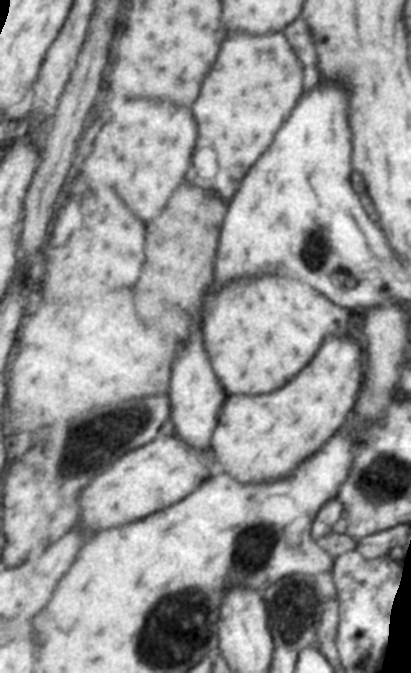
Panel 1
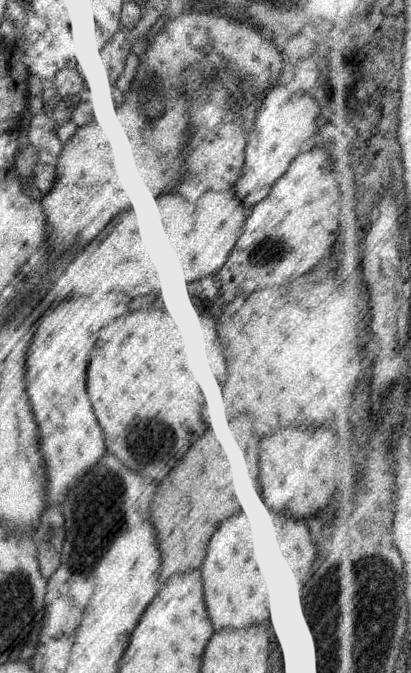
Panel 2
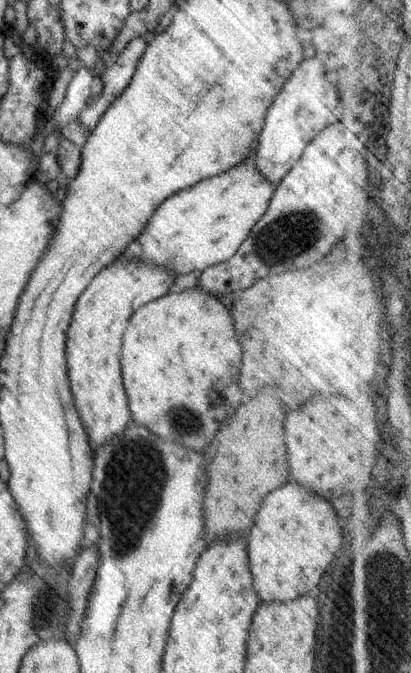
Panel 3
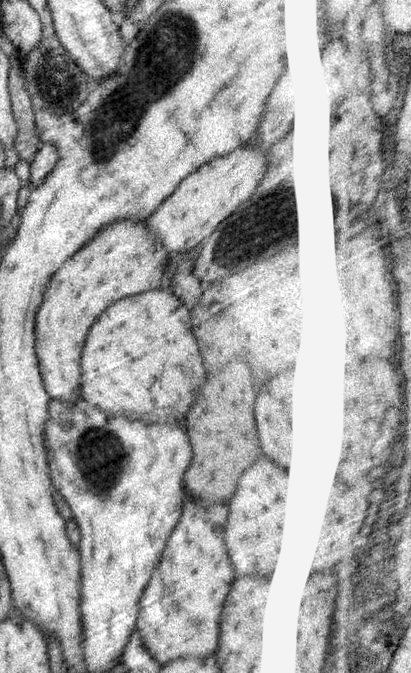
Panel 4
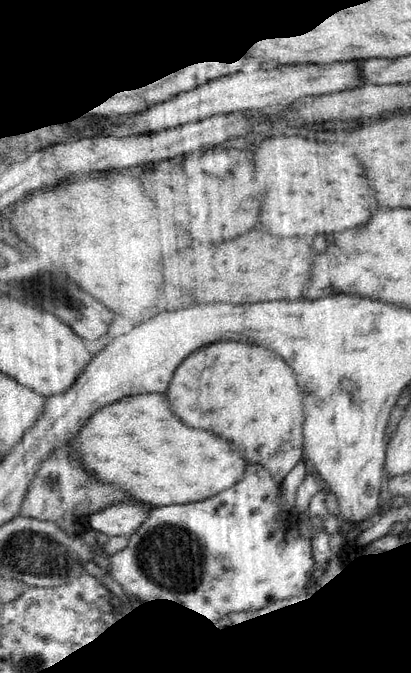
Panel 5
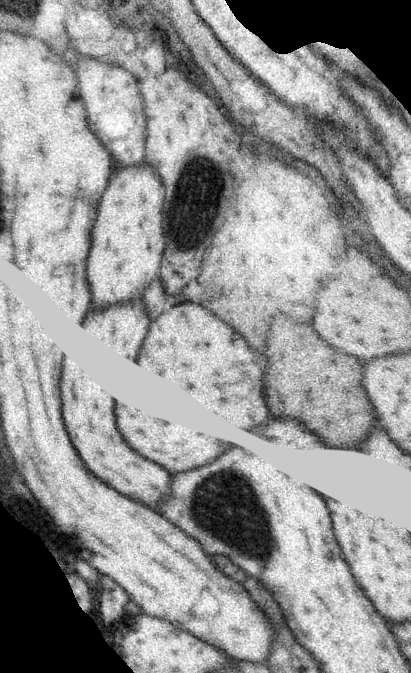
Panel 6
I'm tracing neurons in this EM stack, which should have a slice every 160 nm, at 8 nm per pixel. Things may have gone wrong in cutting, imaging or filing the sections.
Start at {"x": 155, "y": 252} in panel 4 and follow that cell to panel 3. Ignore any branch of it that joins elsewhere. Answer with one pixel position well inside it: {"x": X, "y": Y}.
{"x": 95, "y": 335}

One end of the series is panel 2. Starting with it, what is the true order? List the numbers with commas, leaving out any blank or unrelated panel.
2, 3, 6, 4, 1, 5

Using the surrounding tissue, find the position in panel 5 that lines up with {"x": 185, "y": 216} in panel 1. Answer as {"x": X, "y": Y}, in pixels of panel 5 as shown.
{"x": 299, "y": 258}

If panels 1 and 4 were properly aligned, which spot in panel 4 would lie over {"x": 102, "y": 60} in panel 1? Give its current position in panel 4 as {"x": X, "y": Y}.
{"x": 367, "y": 589}

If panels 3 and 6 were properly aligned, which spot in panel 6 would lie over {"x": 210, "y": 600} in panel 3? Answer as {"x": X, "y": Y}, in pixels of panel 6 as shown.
{"x": 372, "y": 557}

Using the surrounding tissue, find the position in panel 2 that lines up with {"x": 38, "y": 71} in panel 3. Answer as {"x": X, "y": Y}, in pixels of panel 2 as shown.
{"x": 7, "y": 80}

